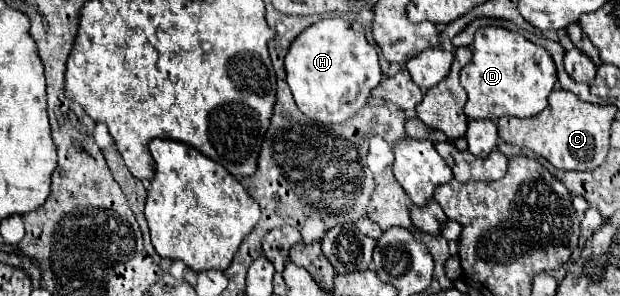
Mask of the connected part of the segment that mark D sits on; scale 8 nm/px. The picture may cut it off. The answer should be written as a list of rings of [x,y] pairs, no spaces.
[[[479,28],[473,40],[473,58],[471,62],[461,70],[461,86],[467,90],[469,100],[465,104],[465,114],[473,120],[493,120],[497,122],[503,116],[535,116],[541,110],[547,108],[547,98],[553,92],[557,84],[557,70],[551,54],[525,40],[521,34],[511,32],[507,28]]]

